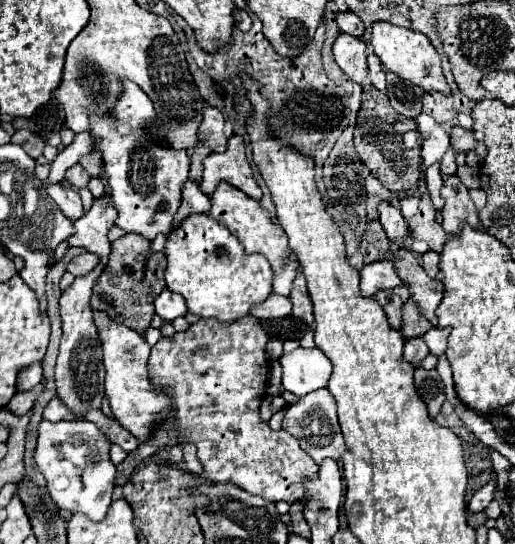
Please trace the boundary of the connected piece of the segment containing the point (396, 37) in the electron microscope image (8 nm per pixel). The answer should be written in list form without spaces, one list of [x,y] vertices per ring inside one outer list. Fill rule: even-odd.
[[[376,23],[372,25],[372,37],[370,43],[374,47],[374,53],[380,57],[380,61],[384,63],[384,67],[392,73],[396,73],[402,79],[412,81],[414,85],[422,87],[422,89],[434,89],[440,93],[450,93],[450,87],[442,75],[442,67],[440,67],[440,57],[436,53],[436,49],[432,47],[432,43],[428,41],[426,35],[392,25],[392,23]]]

